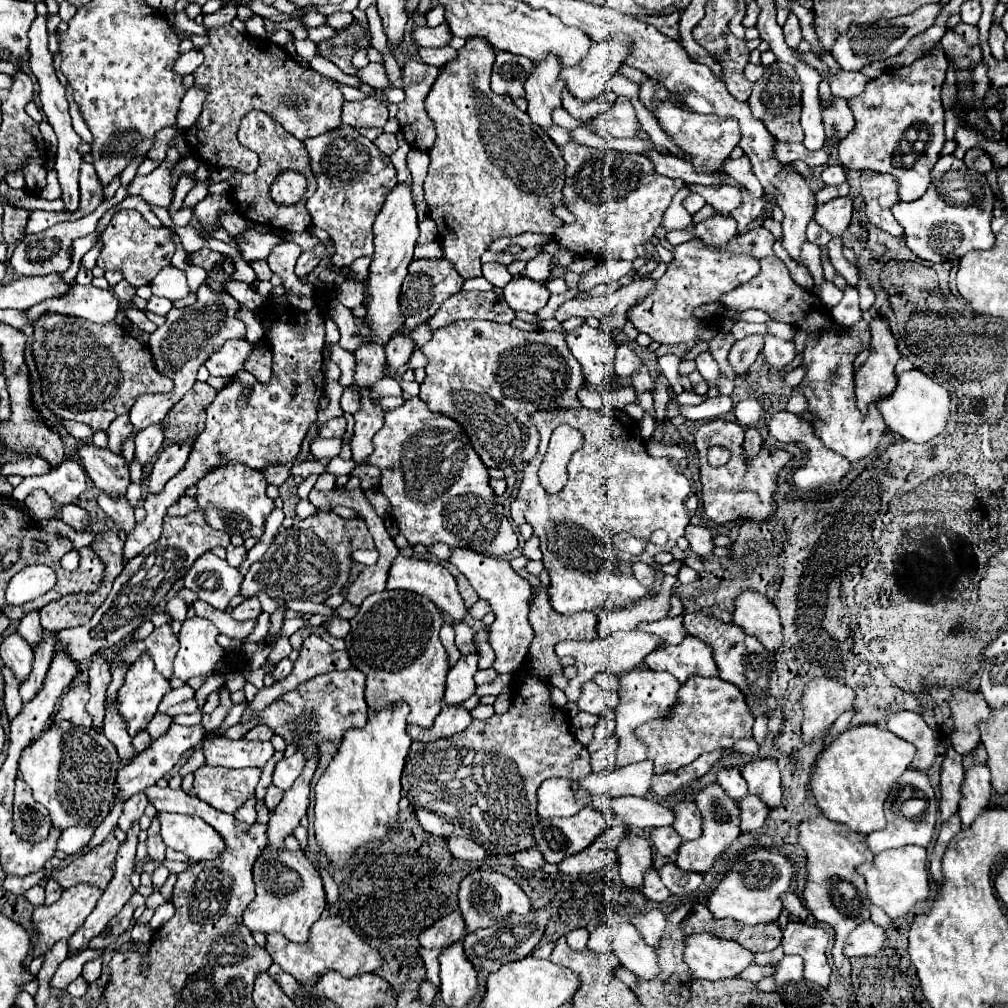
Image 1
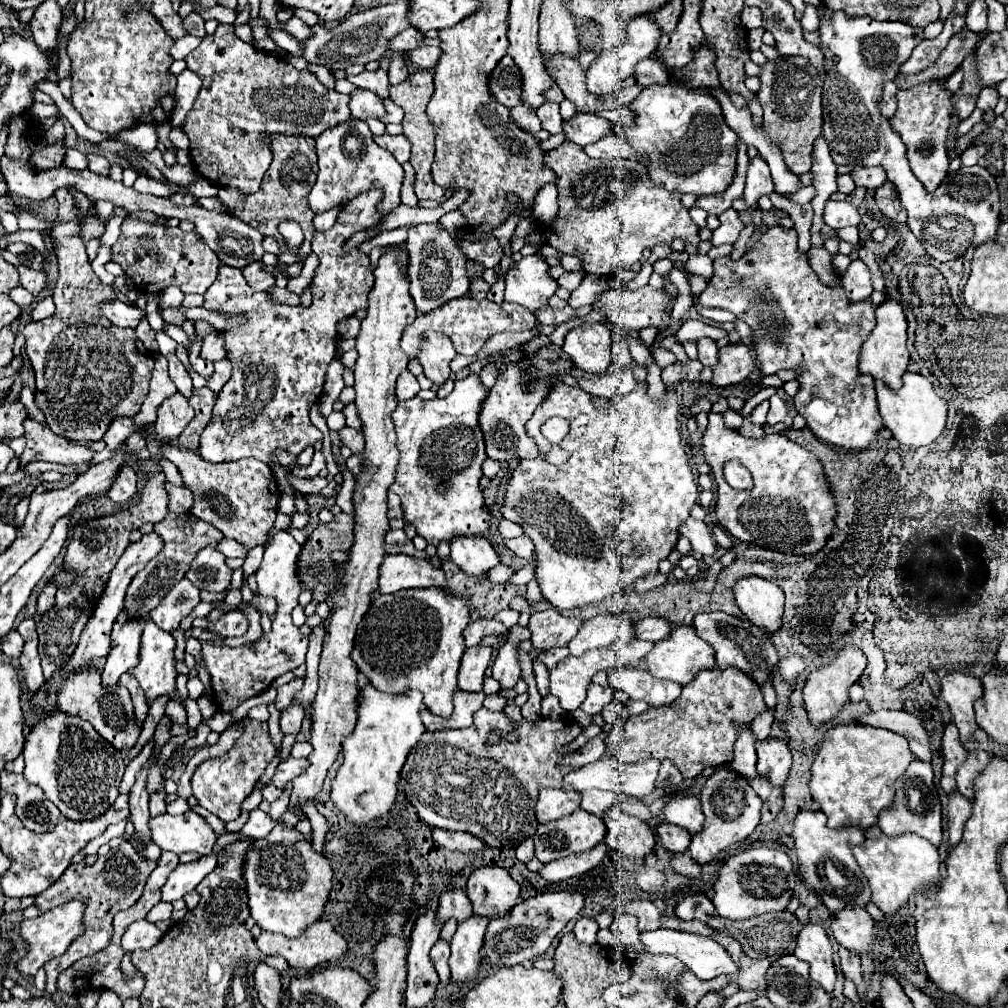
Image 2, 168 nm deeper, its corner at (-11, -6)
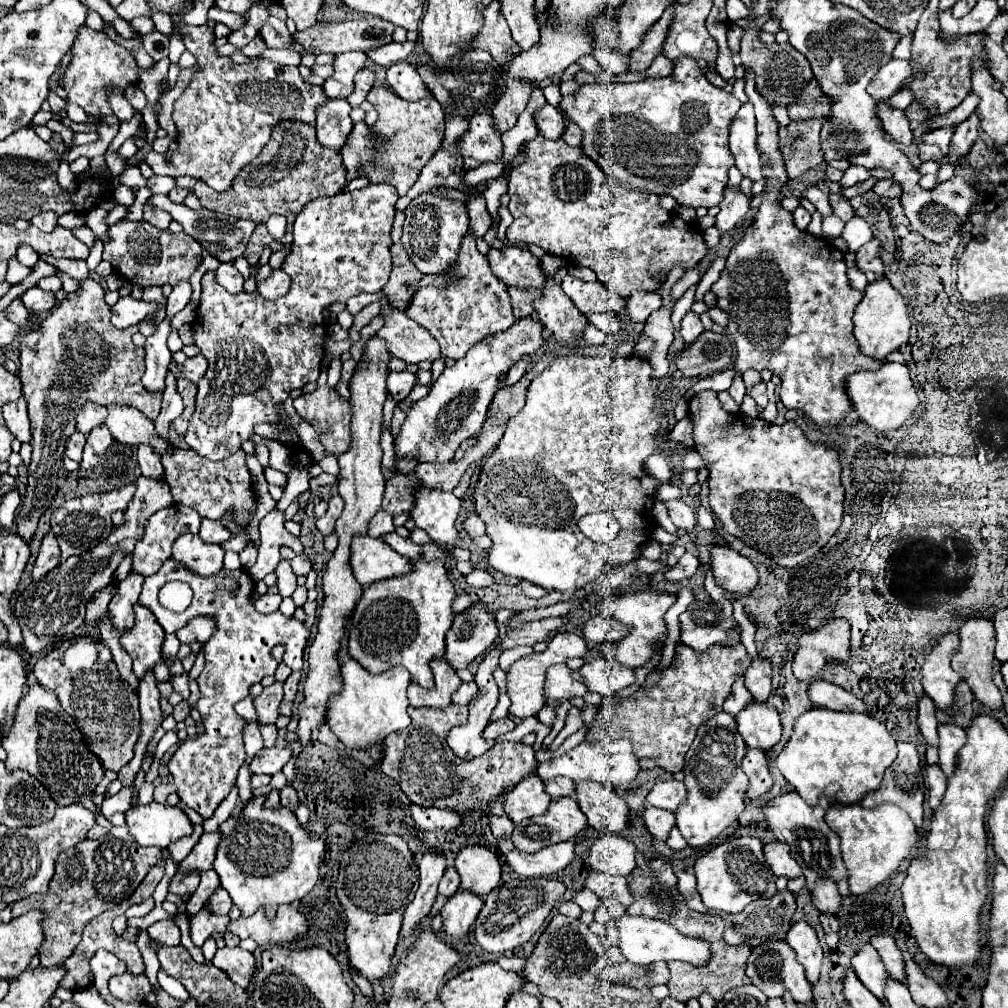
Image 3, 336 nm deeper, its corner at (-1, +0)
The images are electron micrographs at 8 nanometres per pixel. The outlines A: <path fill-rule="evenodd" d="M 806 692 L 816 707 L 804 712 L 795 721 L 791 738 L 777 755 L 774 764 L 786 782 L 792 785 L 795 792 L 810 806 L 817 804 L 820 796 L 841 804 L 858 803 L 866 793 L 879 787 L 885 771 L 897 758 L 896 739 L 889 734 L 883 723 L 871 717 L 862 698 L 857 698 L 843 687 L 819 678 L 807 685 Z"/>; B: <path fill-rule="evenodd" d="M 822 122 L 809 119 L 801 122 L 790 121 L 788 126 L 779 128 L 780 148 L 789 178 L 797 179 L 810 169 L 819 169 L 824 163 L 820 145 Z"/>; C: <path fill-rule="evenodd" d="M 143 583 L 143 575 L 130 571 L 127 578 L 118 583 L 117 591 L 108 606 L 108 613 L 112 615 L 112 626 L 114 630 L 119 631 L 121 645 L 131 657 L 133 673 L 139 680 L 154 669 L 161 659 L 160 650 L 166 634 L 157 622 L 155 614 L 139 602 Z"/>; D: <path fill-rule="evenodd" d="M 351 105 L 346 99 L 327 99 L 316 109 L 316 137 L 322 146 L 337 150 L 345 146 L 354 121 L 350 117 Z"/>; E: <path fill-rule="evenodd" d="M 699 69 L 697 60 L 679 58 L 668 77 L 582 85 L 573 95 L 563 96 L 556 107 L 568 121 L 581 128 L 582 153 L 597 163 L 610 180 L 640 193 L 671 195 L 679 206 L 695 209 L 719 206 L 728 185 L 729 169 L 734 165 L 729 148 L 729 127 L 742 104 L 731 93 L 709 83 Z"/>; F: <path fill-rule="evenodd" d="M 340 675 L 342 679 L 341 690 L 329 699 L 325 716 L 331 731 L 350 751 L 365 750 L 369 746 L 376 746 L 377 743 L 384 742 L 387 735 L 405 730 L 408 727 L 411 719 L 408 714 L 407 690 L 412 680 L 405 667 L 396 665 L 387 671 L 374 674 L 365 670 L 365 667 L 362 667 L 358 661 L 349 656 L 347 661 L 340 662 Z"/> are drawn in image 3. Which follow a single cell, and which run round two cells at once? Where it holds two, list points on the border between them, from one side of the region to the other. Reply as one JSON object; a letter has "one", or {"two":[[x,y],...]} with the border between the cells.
{"A":{"two":[[816,706],[825,706],[832,710],[868,713]]},"B":"one","C":{"two":[[138,601],[133,606],[132,626],[120,634]]},"D":"one","E":"one","F":"one"}

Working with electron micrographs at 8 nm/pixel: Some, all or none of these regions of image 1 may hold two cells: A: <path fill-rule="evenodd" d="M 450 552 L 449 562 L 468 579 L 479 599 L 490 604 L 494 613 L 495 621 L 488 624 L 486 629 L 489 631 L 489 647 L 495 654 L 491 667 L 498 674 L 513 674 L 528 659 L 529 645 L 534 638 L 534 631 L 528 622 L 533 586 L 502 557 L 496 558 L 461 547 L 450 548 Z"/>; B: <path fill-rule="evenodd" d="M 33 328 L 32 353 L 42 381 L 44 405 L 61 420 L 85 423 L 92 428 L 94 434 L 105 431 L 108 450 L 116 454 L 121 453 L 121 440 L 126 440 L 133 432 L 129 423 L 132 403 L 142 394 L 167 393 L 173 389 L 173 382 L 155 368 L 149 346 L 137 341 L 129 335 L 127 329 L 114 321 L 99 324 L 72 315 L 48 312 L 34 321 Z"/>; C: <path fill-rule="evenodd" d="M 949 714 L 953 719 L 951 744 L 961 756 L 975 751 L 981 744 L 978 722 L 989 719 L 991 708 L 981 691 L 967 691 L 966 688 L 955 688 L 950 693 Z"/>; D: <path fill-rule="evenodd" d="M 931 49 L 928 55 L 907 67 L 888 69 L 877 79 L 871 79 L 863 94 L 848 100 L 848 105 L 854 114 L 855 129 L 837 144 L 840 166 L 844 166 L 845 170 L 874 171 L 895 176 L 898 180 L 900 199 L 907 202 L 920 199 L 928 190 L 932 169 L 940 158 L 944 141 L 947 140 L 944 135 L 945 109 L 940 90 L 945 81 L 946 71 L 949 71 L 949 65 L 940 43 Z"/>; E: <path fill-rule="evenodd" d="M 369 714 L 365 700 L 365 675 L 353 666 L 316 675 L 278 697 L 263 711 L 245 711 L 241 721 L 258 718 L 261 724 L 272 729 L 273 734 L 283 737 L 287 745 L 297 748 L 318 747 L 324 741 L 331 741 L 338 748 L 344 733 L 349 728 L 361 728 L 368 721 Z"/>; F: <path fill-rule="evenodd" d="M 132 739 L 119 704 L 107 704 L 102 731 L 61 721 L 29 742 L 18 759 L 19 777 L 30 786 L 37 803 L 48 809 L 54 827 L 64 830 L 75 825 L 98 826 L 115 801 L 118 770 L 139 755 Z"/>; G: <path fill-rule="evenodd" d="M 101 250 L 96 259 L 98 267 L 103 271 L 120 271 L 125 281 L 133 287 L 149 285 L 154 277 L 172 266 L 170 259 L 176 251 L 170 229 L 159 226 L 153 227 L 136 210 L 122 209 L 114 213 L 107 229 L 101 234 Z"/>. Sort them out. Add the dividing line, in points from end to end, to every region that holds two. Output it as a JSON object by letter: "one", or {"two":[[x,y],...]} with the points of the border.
{"A":"one","B":{"two":[[128,416],[118,415],[105,430]]},"C":"one","D":"one","E":"one","F":{"two":[[102,731],[116,749],[121,765]]},"G":"one"}

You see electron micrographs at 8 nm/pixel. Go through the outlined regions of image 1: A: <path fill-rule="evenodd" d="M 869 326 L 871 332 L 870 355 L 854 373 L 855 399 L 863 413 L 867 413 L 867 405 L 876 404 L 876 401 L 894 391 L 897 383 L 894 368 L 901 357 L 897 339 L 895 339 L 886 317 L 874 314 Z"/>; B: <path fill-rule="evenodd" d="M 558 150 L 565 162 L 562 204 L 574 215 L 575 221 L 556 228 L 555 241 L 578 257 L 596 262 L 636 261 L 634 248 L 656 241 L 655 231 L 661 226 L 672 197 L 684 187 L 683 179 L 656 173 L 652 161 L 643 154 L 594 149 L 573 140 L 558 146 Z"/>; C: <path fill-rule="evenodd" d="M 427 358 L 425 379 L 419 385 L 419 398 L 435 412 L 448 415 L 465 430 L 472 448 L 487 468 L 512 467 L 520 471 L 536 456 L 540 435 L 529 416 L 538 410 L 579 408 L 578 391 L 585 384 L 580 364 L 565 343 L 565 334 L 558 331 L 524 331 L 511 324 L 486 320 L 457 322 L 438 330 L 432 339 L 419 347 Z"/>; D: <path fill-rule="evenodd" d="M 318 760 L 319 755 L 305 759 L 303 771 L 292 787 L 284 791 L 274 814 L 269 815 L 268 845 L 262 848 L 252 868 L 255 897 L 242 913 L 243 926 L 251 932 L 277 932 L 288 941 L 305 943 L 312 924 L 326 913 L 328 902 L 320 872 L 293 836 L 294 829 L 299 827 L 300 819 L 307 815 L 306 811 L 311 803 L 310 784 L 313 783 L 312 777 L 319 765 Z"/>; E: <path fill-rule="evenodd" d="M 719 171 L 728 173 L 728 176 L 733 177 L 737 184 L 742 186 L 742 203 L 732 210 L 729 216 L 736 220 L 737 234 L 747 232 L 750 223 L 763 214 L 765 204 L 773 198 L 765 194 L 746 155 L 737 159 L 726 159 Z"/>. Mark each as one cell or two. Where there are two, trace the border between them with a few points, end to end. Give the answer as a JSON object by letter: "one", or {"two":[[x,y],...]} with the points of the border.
{"A":"one","B":"one","C":"one","D":{"two":[[292,834],[283,841],[281,849],[276,849],[271,844],[268,844]]},"E":{"two":[[742,187],[753,198],[761,197],[764,193]]}}

